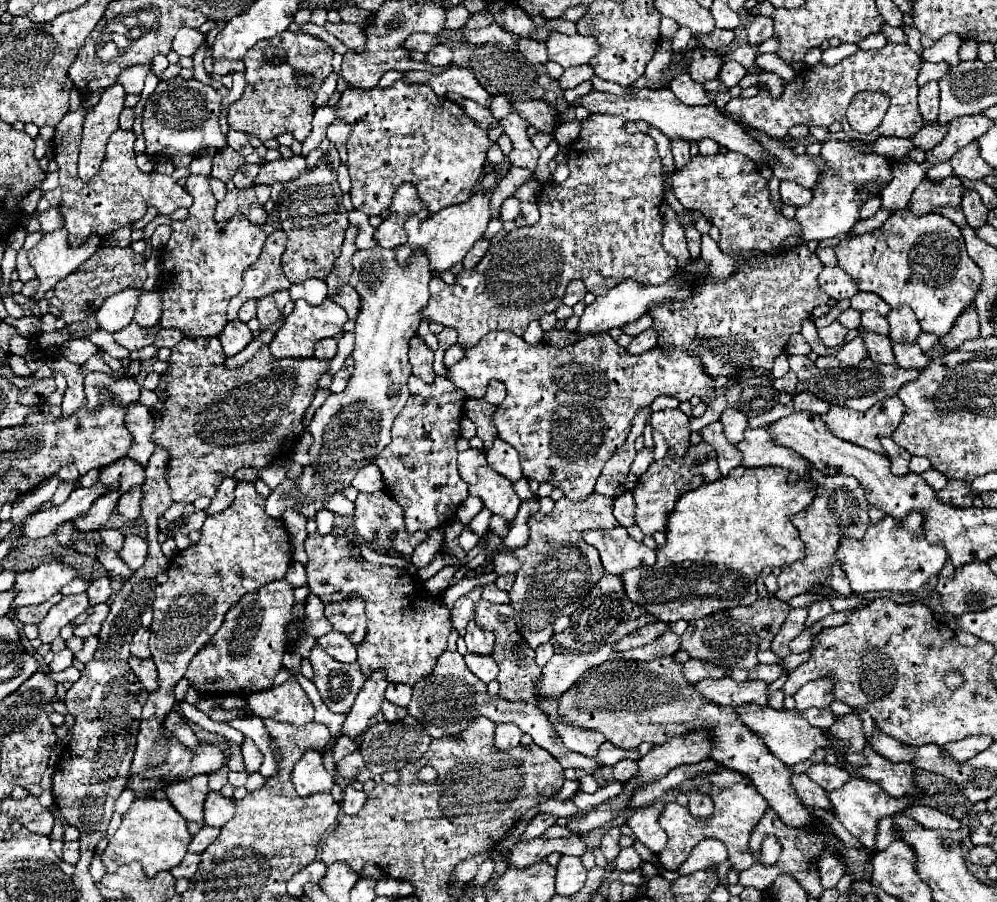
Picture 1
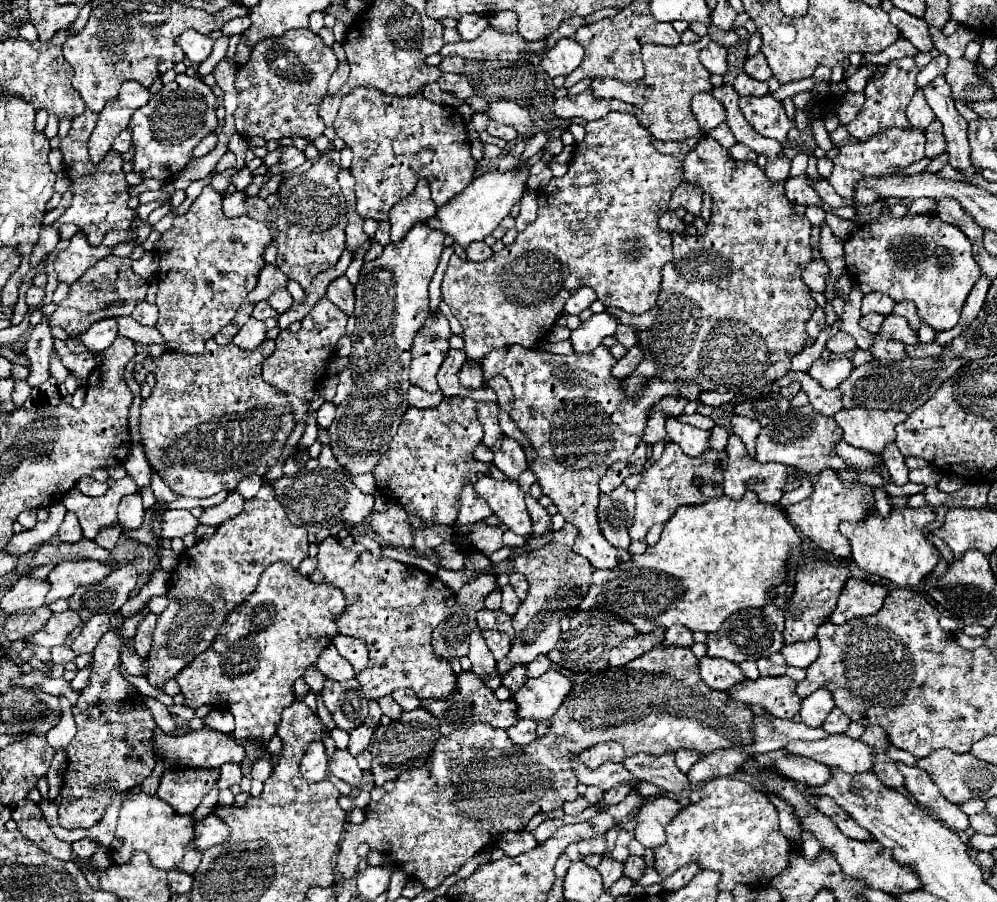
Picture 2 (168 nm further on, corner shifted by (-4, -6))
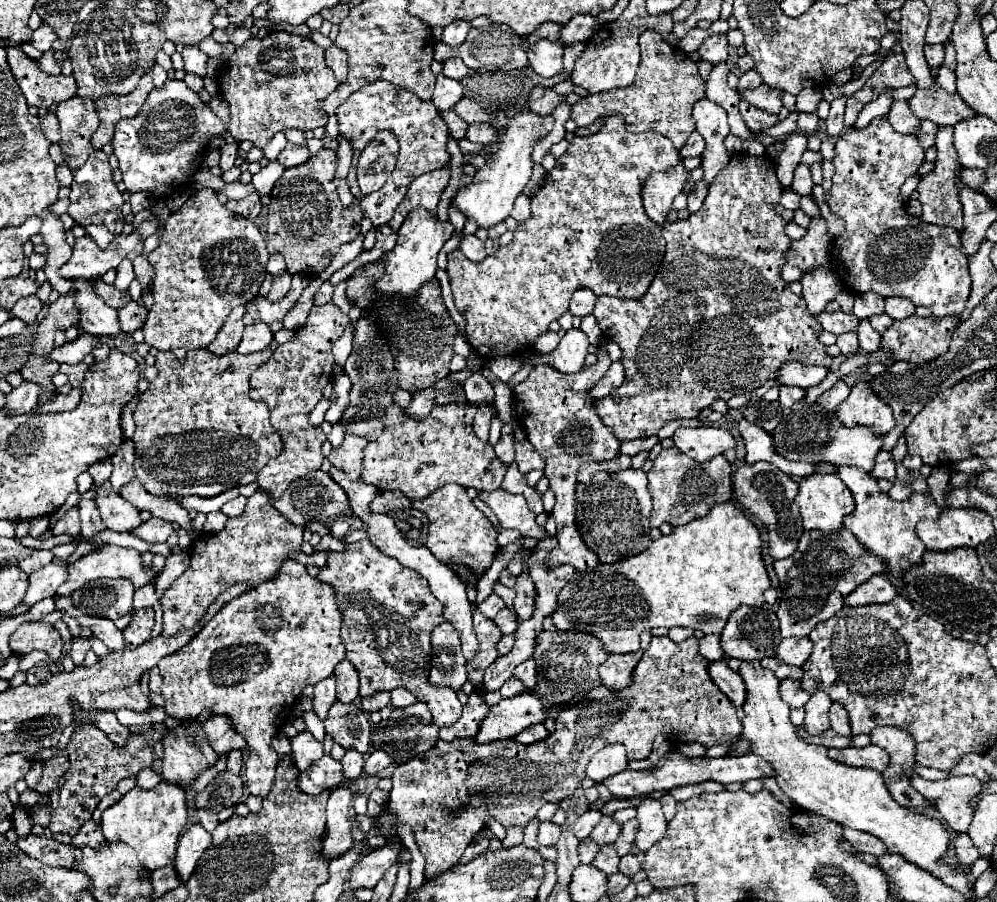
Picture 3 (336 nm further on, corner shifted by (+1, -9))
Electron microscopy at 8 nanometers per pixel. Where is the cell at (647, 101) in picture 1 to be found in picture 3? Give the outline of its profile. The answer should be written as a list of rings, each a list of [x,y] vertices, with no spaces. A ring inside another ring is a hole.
[[[535,87],[535,89],[531,91],[531,97],[529,97],[529,107],[531,107],[531,111],[535,111],[535,113],[539,113],[539,115],[551,115],[553,109],[555,109],[559,103],[575,105],[579,99],[581,99],[581,95],[577,95],[577,93],[557,95],[553,89]]]

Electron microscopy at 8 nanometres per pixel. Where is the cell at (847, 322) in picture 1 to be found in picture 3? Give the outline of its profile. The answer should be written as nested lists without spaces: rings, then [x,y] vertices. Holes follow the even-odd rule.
[[[885,313],[873,315],[873,317],[869,317],[869,321],[871,321],[871,325],[873,325],[873,329],[875,329],[877,333],[883,333],[883,331],[893,323],[893,319],[891,319],[889,315],[885,315]]]

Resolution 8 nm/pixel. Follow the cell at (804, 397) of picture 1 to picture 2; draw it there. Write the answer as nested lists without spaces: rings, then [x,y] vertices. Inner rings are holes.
[[[790,371],[774,383],[782,388],[793,381],[800,382],[802,390],[804,390],[804,392],[808,394],[808,398],[810,398],[812,408],[816,408],[816,410],[818,410],[818,412],[822,412],[824,416],[834,416],[836,412],[840,412],[840,410],[844,408],[840,388],[836,388],[836,390],[826,390],[826,388],[820,388],[820,384],[816,384],[816,380],[812,380],[806,372]]]

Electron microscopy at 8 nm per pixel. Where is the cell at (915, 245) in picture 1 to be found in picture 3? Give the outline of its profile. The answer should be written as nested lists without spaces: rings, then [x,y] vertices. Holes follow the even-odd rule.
[[[875,119],[867,129],[849,129],[835,143],[835,175],[831,185],[829,209],[843,217],[845,233],[835,237],[831,251],[831,265],[839,275],[841,283],[855,293],[875,291],[881,297],[905,297],[913,305],[931,309],[933,317],[941,319],[947,315],[961,315],[971,291],[971,277],[967,269],[967,257],[961,251],[961,235],[951,227],[939,227],[921,221],[907,213],[905,201],[899,197],[903,181],[917,173],[925,153],[919,147],[915,135],[897,133],[887,119]]]

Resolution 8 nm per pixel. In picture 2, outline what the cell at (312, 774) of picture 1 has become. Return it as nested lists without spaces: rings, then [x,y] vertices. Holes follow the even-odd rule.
[[[312,742],[300,762],[300,774],[308,782],[320,782],[326,778],[326,764],[328,764],[328,756],[326,756],[324,744]]]

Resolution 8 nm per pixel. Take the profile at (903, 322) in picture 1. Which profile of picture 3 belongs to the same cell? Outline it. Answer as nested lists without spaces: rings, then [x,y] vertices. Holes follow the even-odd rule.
[[[889,297],[885,299],[885,313],[891,319],[905,319],[915,315],[915,305],[911,301],[905,301],[903,297]]]

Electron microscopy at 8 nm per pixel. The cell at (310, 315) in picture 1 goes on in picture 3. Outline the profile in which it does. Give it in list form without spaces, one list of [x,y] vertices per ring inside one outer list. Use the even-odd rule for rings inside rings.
[[[333,303],[327,305],[313,305],[307,317],[307,323],[295,331],[295,337],[289,343],[279,345],[267,363],[263,363],[251,375],[251,399],[265,401],[271,413],[271,425],[279,431],[283,439],[283,451],[277,459],[267,463],[257,477],[261,489],[269,491],[273,497],[281,497],[287,485],[303,477],[311,471],[317,471],[323,463],[321,443],[325,441],[325,433],[309,433],[309,411],[321,399],[323,387],[331,381],[331,367],[333,367],[333,343],[343,335],[349,317]]]

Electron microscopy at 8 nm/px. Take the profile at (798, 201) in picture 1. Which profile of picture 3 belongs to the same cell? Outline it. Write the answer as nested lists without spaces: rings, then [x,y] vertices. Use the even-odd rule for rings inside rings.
[[[799,165],[795,169],[795,177],[793,177],[793,183],[791,183],[791,189],[797,193],[797,195],[811,195],[813,191],[813,179],[811,179],[811,173],[809,173],[809,165]]]

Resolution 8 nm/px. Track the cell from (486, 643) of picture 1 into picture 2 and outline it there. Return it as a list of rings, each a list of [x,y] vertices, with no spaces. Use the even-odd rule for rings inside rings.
[[[488,630],[488,632],[484,632],[484,638],[486,638],[486,644],[488,644],[488,648],[490,648],[490,652],[494,654],[496,660],[504,658],[506,652],[510,650],[510,644],[512,644],[512,642],[510,642],[510,638],[508,638],[506,634]]]

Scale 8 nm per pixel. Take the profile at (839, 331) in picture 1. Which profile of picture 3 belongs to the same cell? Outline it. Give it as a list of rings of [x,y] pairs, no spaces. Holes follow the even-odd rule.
[[[843,333],[837,337],[837,347],[841,351],[841,355],[851,355],[859,351],[859,343],[857,343],[857,335],[855,333]]]

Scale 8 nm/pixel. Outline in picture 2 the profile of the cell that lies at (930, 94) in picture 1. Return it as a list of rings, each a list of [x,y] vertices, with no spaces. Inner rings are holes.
[[[918,90],[918,92],[914,94],[914,98],[912,98],[912,102],[908,104],[908,108],[906,108],[906,118],[910,120],[912,128],[918,128],[918,130],[926,130],[928,124],[936,118],[934,112],[930,110],[930,106],[928,106],[922,90]]]

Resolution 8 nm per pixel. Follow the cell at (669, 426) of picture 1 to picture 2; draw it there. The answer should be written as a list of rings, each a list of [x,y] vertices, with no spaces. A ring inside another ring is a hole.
[[[676,418],[666,420],[666,430],[672,442],[676,442],[688,456],[700,456],[710,450],[710,430],[700,430],[690,424],[682,424]]]

